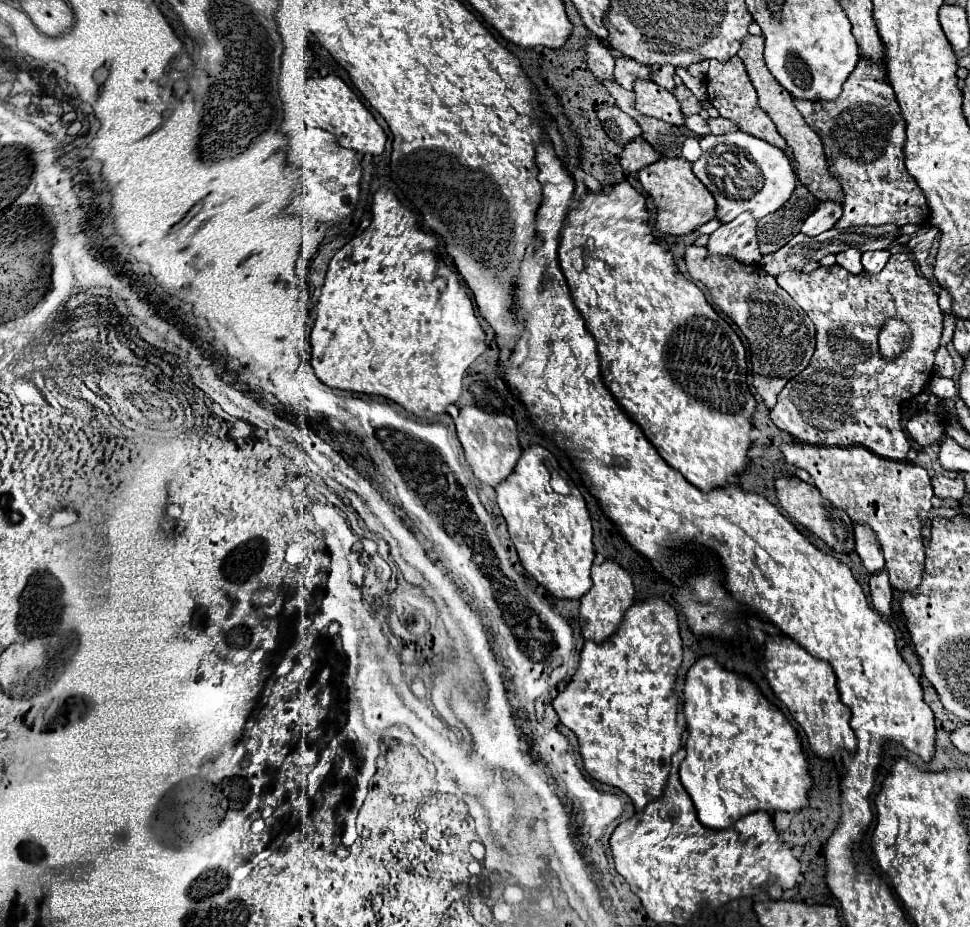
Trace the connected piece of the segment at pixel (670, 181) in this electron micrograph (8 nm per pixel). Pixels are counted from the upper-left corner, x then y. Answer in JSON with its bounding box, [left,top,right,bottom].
[638,158,716,236]

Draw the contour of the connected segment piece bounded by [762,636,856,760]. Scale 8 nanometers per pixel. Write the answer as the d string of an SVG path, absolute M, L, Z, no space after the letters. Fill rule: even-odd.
M774 636L766 640L766 652L764 652L764 674L774 690L774 694L788 706L792 718L802 726L802 730L808 736L808 744L814 750L818 758L832 760L842 752L848 750L850 754L856 752L856 738L850 728L850 710L838 696L836 688L836 676L832 666L826 660L814 658L806 648L796 644L792 638ZM848 734L850 744L848 746Z

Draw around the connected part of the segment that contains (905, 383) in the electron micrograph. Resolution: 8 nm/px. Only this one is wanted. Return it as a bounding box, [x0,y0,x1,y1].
[770,254,944,460]

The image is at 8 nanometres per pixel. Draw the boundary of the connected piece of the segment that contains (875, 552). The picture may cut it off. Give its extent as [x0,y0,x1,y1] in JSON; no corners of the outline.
[854,524,886,574]

